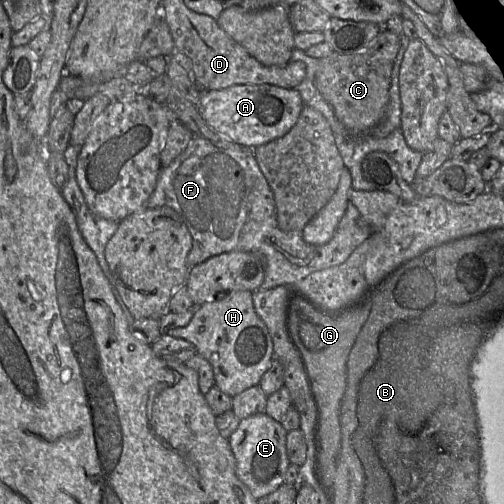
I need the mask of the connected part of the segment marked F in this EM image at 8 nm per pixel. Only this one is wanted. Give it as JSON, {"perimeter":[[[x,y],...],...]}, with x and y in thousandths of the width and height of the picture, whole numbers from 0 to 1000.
{"perimeter":[[[383,272],[369,296],[345,313],[337,327],[319,333],[306,379],[288,411],[323,409],[347,415],[375,456],[381,488],[371,506],[373,530],[379,532],[440,502],[512,500],[528,514],[526,552],[516,573],[585,565],[621,540],[679,524],[738,460],[732,444],[716,433],[708,413],[694,401],[659,472],[641,486],[609,482],[599,460],[558,456],[550,440],[544,385],[514,333],[504,296],[474,286],[456,294],[435,294],[401,272]]]}

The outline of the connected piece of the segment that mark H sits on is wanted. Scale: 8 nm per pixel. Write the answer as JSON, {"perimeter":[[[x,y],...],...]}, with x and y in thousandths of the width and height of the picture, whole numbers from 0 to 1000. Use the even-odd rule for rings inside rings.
{"perimeter":[[[458,579],[437,595],[385,607],[383,629],[365,649],[333,657],[345,671],[365,673],[389,692],[389,700],[419,724],[425,766],[464,788],[514,762],[520,744],[542,720],[542,681],[526,641],[506,619],[502,579]]]}

